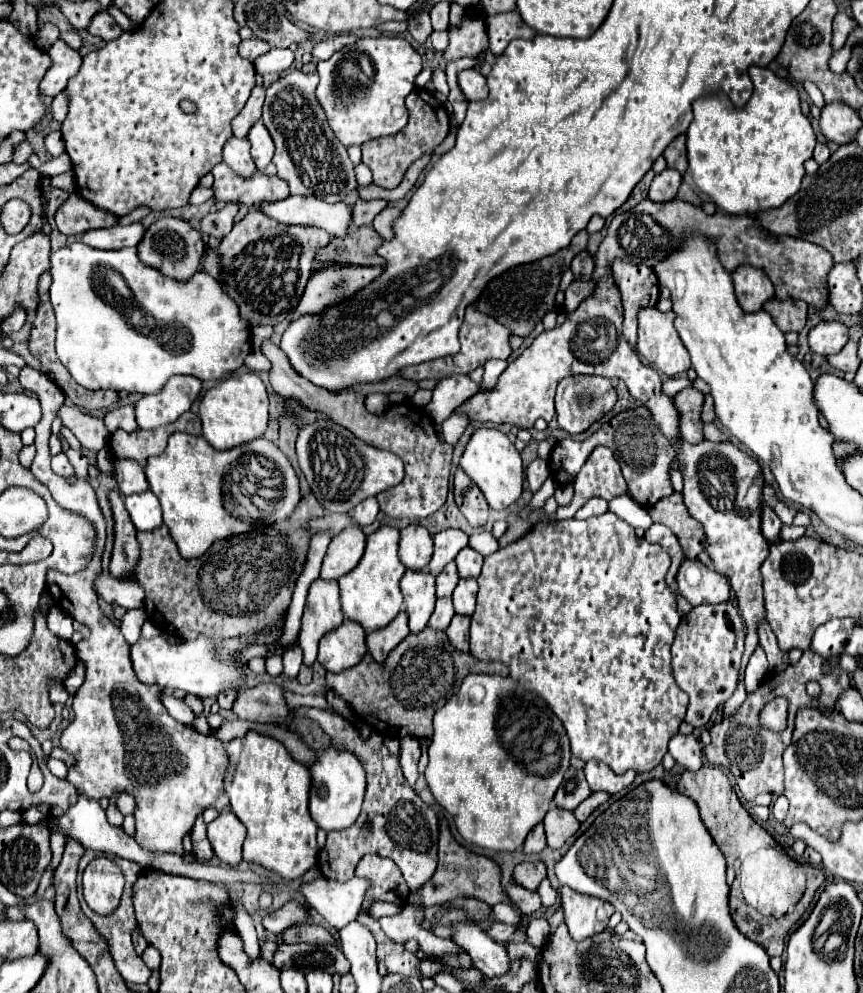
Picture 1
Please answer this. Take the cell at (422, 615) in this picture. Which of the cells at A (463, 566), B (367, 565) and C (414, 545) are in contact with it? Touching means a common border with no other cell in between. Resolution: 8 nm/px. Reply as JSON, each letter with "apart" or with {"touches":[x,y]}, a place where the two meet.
{"A":"apart","B":{"touches":[400,590]},"C":{"touches":[416,570]}}

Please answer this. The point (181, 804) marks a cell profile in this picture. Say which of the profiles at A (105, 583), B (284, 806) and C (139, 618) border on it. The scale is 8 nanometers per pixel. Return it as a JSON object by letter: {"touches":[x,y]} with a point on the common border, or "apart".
{"A":{"touches":[94,584]},"B":{"touches":[225,775]},"C":{"touches":[123,636]}}

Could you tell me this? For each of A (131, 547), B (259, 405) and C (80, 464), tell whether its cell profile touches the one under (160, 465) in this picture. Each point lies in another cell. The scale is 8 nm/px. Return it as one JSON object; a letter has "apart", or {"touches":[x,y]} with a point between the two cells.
{"A":"apart","B":{"touches":[233,446]},"C":"apart"}

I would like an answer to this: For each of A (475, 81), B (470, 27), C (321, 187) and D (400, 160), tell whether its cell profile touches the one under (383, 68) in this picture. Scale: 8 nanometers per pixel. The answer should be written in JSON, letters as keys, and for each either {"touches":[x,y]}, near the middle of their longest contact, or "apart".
{"A":"apart","B":"apart","C":{"touches":[325,114]},"D":{"touches":[401,128]}}

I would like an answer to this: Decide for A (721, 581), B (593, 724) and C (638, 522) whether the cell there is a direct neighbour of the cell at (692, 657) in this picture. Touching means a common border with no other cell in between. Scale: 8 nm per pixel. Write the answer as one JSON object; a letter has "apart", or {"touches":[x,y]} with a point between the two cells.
{"A":{"touches":[710,603]},"B":{"touches":[672,671]},"C":"apart"}

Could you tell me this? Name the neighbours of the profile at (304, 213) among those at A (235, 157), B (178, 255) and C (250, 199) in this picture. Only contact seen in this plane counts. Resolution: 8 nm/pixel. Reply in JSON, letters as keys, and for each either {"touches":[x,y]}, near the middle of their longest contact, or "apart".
{"A":"apart","B":"apart","C":{"touches":[275,200]}}

